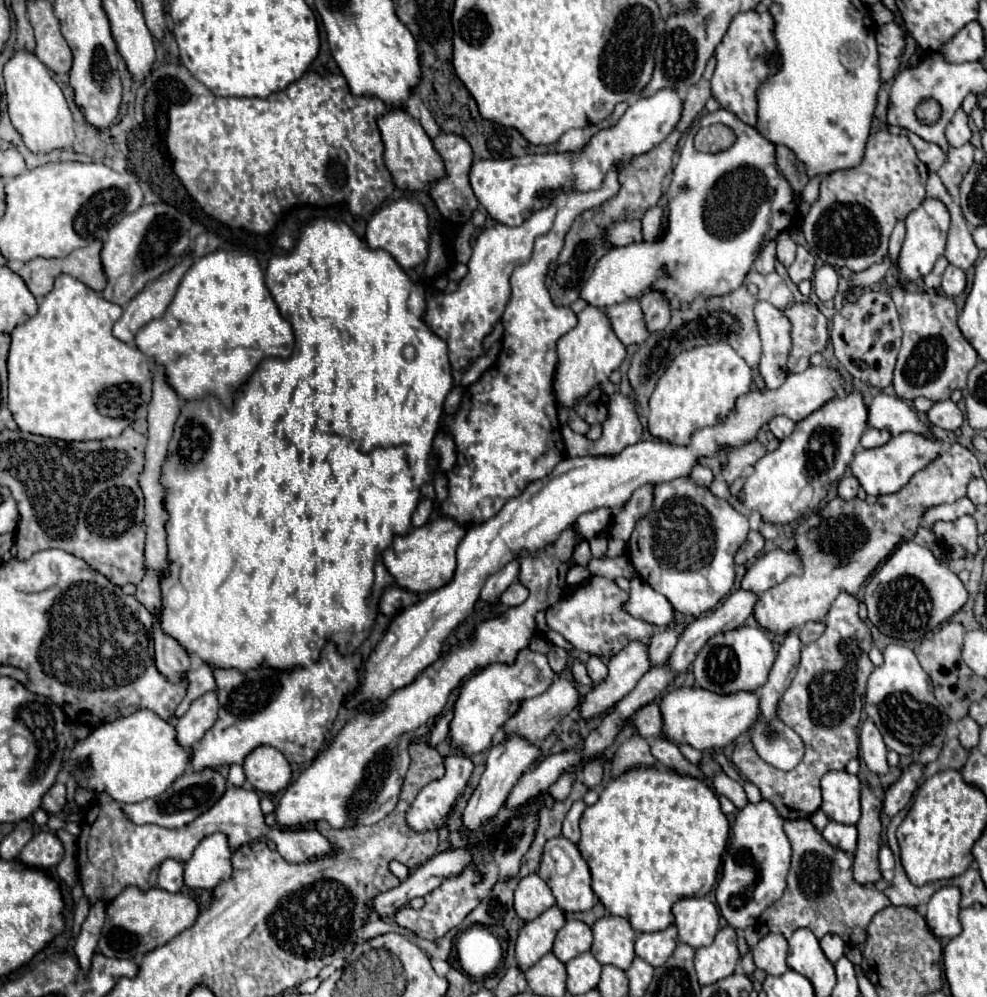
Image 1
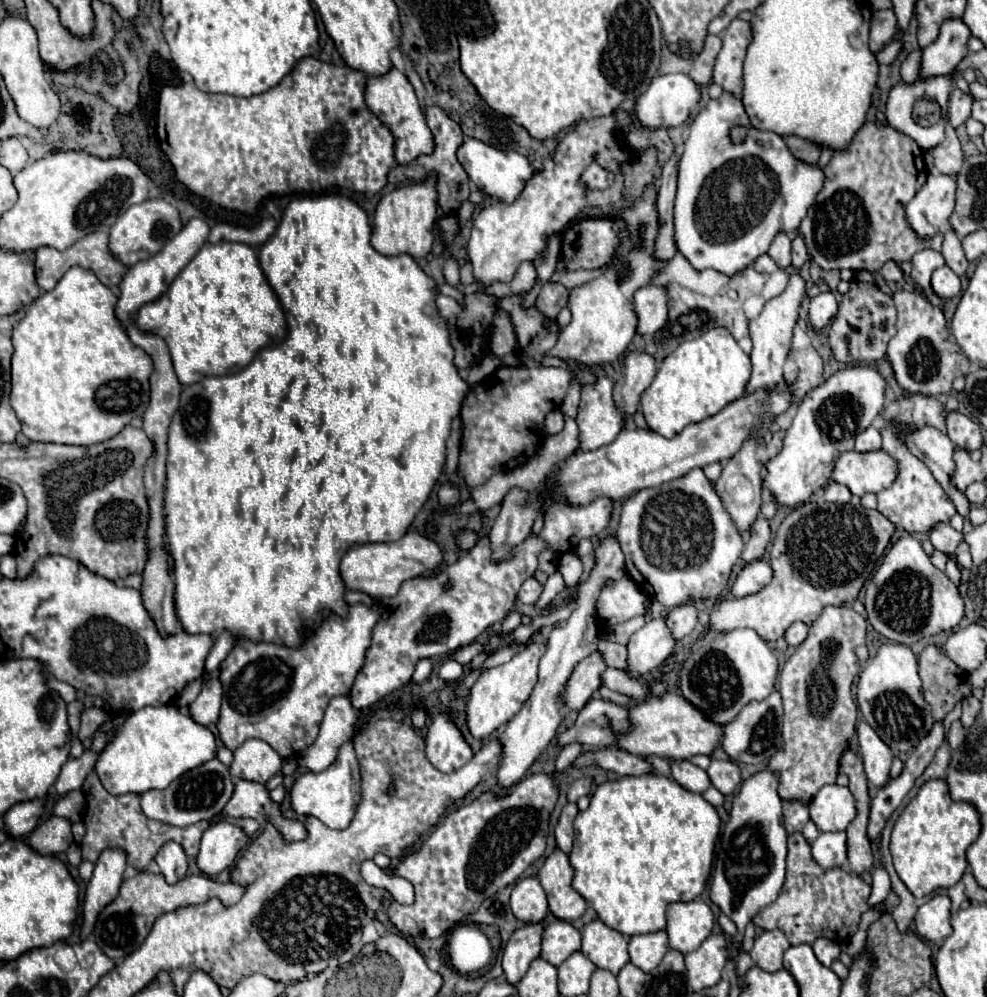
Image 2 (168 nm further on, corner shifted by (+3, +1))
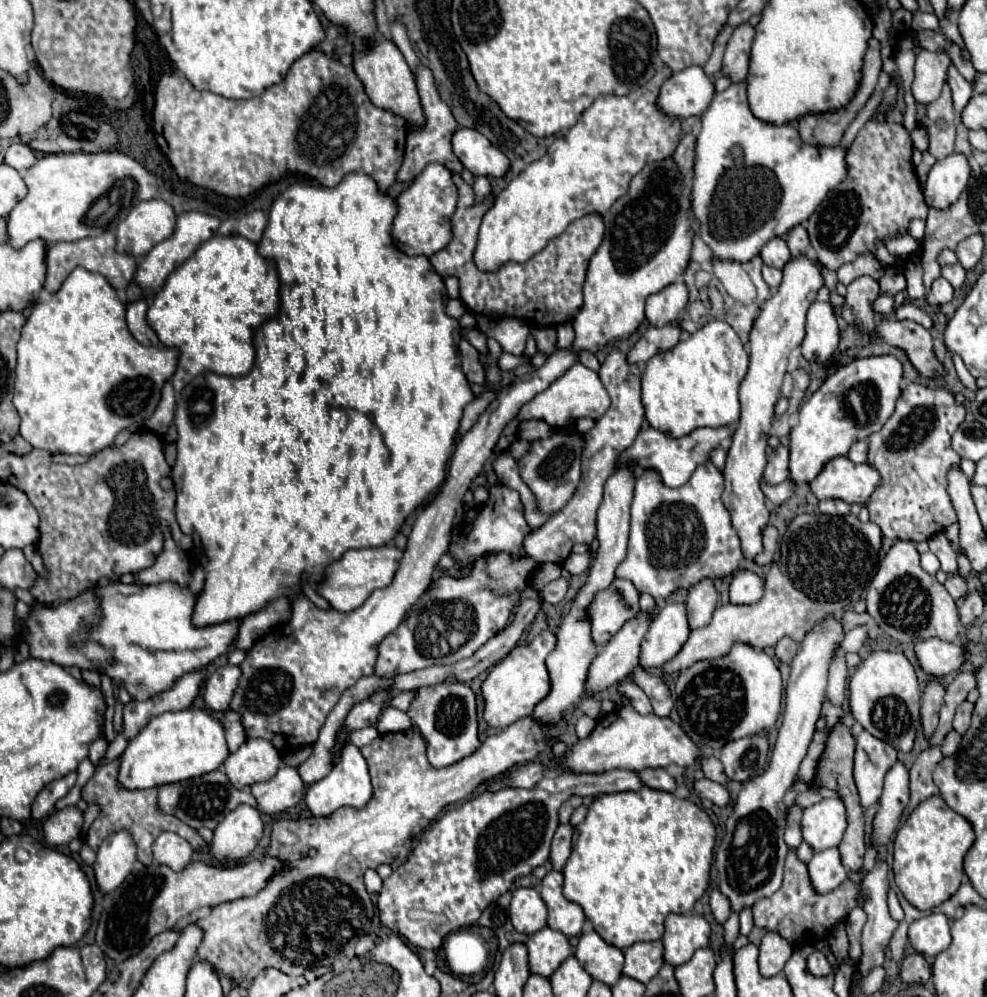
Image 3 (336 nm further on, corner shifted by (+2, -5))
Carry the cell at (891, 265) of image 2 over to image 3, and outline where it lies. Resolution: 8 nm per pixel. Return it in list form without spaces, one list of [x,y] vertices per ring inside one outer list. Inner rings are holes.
[[[880,296],[874,304],[872,304],[874,312],[876,314],[892,314],[892,308],[894,308],[894,300],[890,296]]]

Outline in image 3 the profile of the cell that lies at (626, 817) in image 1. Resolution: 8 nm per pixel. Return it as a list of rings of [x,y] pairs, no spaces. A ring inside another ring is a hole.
[[[644,786],[638,792],[602,794],[590,806],[586,820],[576,826],[572,854],[562,870],[564,898],[576,902],[604,942],[624,950],[634,942],[660,940],[666,914],[686,914],[706,892],[716,828],[708,814],[690,800]]]

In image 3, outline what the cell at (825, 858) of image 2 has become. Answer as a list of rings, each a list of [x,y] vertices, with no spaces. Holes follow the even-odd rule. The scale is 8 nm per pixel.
[[[838,848],[814,852],[808,862],[808,876],[818,894],[828,894],[846,880],[846,868],[840,862]]]

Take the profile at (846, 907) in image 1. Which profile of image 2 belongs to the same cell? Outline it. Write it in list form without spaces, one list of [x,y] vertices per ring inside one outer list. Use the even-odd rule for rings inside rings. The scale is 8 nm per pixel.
[[[801,832],[789,836],[787,842],[787,880],[779,898],[763,908],[753,920],[755,926],[763,930],[783,930],[791,944],[813,944],[819,936],[847,944],[849,938],[859,930],[861,916],[869,910],[883,910],[885,904],[871,906],[867,900],[871,896],[871,886],[865,884],[859,876],[845,872],[843,868],[821,868],[811,856],[811,844],[803,838]]]

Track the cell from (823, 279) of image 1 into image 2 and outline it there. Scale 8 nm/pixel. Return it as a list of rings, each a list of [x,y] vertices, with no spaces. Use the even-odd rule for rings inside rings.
[[[821,292],[815,298],[811,298],[809,320],[811,320],[811,326],[815,328],[815,332],[821,332],[831,322],[835,312],[837,312],[837,300],[831,292]]]

